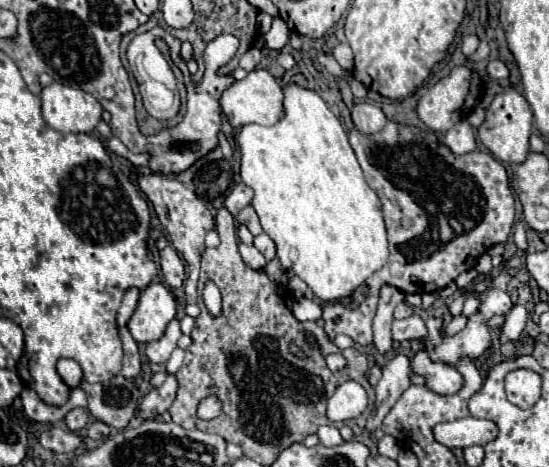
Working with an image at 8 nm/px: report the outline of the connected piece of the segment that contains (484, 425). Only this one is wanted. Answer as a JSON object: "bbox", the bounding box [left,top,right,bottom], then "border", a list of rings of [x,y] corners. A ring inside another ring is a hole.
{"bbox":[433,417,497,449],"border":[[[465,417],[449,423],[439,423],[433,429],[435,441],[449,449],[465,449],[473,445],[484,446],[491,439],[495,439],[497,427],[493,421]]]}

